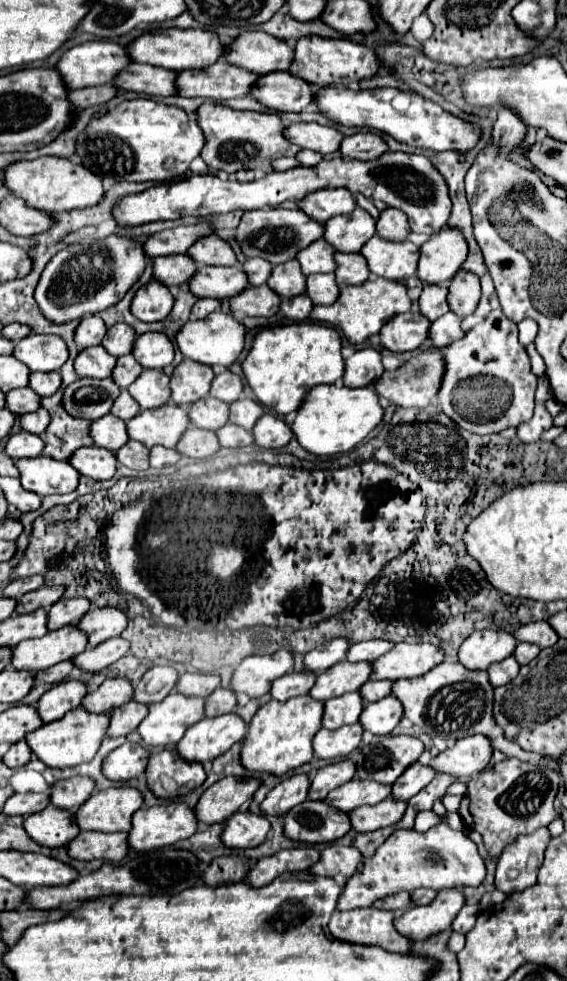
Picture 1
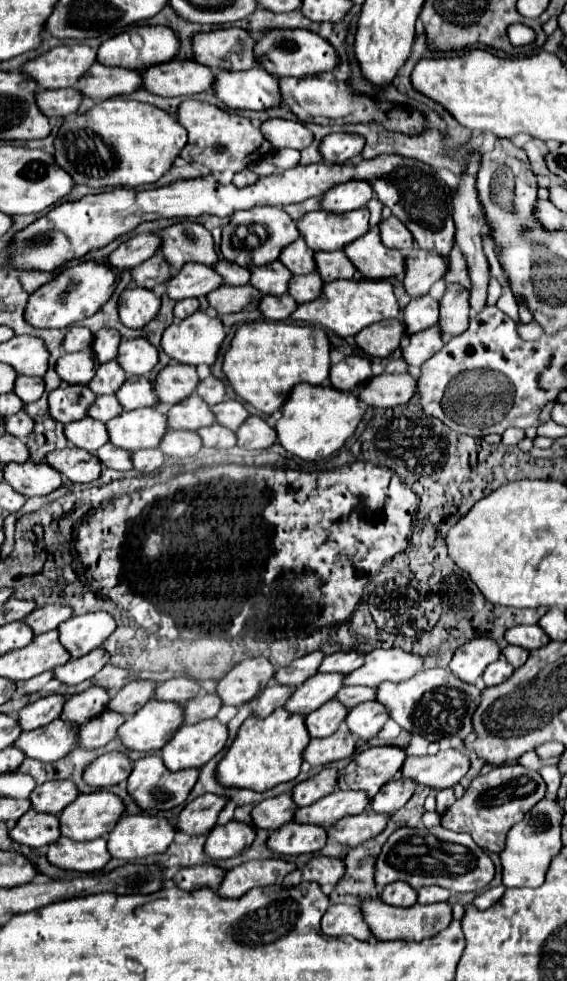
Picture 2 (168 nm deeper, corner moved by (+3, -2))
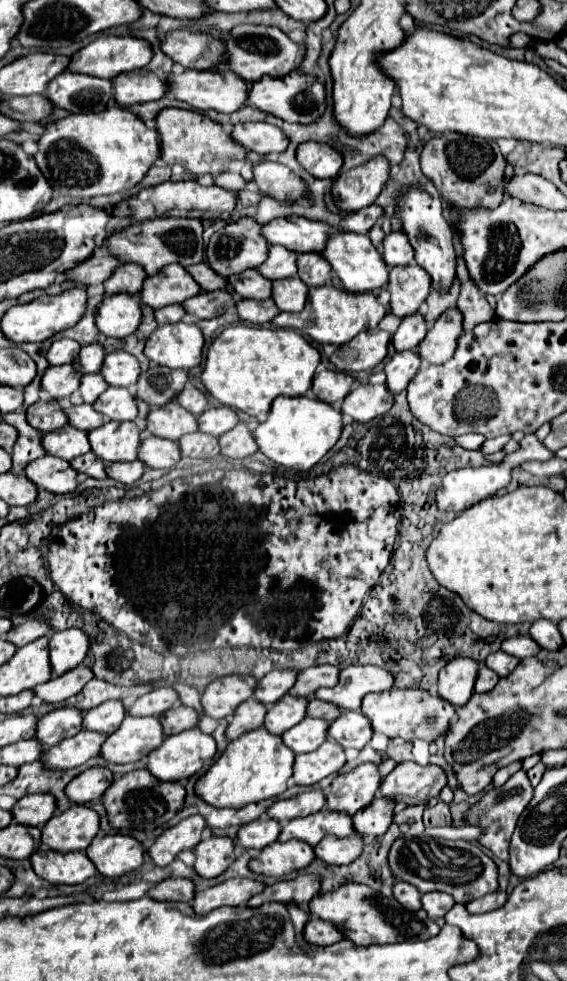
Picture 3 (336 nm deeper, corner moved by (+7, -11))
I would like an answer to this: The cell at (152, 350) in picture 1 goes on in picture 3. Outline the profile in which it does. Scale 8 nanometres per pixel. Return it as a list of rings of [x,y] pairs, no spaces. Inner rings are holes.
[[[115,350],[105,356],[101,366],[101,376],[105,376],[109,386],[135,386],[141,374],[137,358],[125,350]]]

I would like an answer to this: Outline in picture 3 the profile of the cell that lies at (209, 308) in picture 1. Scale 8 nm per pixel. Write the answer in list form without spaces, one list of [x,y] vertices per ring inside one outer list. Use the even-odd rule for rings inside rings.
[[[179,304],[155,310],[155,318],[157,318],[159,324],[177,324],[177,322],[181,322],[183,316],[185,316],[185,310]]]

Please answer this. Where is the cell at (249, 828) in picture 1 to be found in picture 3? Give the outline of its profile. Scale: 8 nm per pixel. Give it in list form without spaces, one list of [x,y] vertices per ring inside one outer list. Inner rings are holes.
[[[211,836],[195,848],[195,872],[203,878],[217,878],[235,862],[235,844],[227,836]]]

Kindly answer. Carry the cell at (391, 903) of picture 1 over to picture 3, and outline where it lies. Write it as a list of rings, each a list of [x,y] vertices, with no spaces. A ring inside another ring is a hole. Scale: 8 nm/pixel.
[[[395,882],[393,884],[393,898],[407,910],[419,910],[421,908],[421,892],[407,882]]]

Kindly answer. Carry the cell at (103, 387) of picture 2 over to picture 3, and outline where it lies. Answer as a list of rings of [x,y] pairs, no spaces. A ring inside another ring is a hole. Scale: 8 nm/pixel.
[[[87,374],[81,378],[79,390],[71,394],[71,404],[95,404],[95,400],[107,390],[107,382],[101,374]]]

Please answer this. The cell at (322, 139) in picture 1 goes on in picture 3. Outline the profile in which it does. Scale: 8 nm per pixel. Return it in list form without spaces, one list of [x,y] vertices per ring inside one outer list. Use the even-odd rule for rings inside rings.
[[[245,122],[233,126],[233,138],[257,154],[281,154],[289,146],[289,138],[281,128],[265,122]]]

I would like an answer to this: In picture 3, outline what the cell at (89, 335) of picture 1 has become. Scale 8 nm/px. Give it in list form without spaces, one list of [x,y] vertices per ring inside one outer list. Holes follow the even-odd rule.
[[[61,338],[55,340],[47,352],[47,360],[51,366],[61,366],[61,364],[71,364],[75,360],[75,356],[79,354],[81,346],[79,342],[71,340],[71,338]]]

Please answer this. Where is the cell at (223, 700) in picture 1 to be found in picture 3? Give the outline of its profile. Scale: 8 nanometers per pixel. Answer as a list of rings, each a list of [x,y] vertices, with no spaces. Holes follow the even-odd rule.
[[[177,706],[177,708],[171,708],[167,710],[163,716],[161,716],[161,724],[163,724],[163,732],[165,736],[171,736],[171,734],[179,734],[183,730],[189,730],[189,728],[195,728],[199,722],[199,714],[195,708],[189,708],[189,706]]]

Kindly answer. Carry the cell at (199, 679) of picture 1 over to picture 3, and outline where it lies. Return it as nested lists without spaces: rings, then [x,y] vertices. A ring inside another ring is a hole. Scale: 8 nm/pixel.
[[[169,686],[155,688],[147,692],[145,696],[137,698],[135,704],[129,706],[129,714],[131,716],[161,716],[177,704],[179,704],[179,694],[173,688]]]

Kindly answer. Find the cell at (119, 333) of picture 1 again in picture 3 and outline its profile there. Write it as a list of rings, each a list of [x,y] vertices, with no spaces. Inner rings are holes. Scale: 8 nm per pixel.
[[[95,342],[95,344],[87,344],[81,348],[73,366],[81,374],[93,374],[101,370],[103,360],[105,360],[105,348],[99,342]]]

